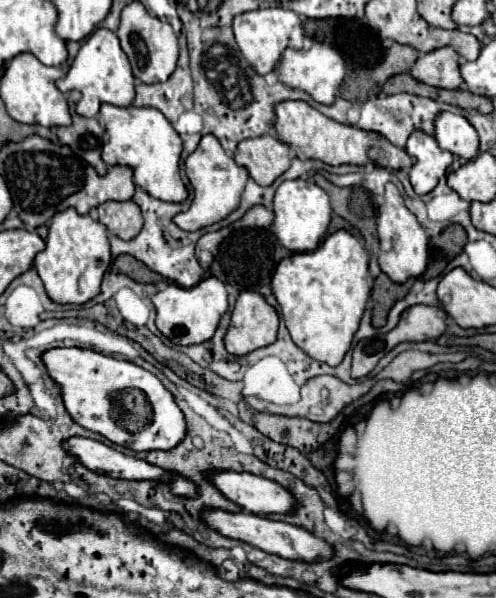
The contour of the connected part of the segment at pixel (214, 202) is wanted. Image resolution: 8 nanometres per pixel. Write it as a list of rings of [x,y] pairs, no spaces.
[[[210,134],[202,136],[198,148],[186,158],[184,170],[194,188],[194,200],[192,200],[188,212],[174,216],[172,222],[178,228],[182,228],[186,232],[196,232],[204,226],[224,220],[232,210],[238,208],[240,194],[248,180],[248,172],[242,166],[238,166],[230,154],[224,152],[224,148],[220,146],[220,142],[214,136],[210,136]]]

